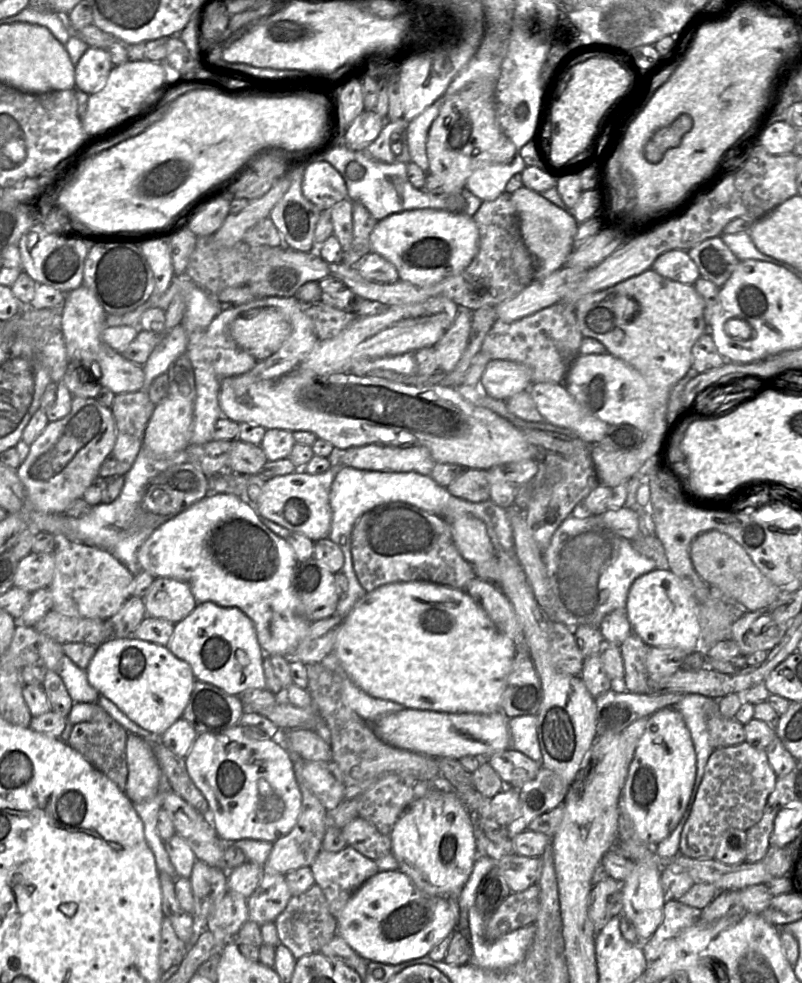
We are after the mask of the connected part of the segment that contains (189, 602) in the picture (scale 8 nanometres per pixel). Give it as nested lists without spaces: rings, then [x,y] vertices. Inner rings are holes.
[[[156,578],[144,596],[146,614],[177,624],[198,604],[189,586],[173,578]]]

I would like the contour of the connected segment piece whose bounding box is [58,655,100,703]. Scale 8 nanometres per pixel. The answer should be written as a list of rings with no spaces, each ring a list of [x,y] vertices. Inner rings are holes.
[[[65,655],[61,659],[58,675],[61,677],[74,703],[98,702],[100,694],[90,685],[86,669],[79,668]]]

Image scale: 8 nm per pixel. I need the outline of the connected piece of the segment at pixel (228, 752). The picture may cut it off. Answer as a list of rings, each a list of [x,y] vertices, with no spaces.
[[[237,725],[219,733],[199,733],[189,754],[185,757],[188,774],[209,805],[211,824],[216,830],[219,838],[225,843],[234,843],[242,839],[260,840],[274,843],[279,838],[287,835],[294,828],[301,811],[302,794],[295,777],[294,764],[288,750],[278,738],[269,738],[264,740],[249,738],[251,736],[247,734],[247,731],[250,729],[251,727],[241,727]]]

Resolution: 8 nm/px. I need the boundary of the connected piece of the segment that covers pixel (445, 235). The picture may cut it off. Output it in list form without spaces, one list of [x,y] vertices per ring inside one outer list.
[[[437,209],[409,210],[378,221],[370,245],[371,252],[395,266],[399,280],[428,286],[461,273],[471,263],[478,251],[479,231],[473,216]]]

